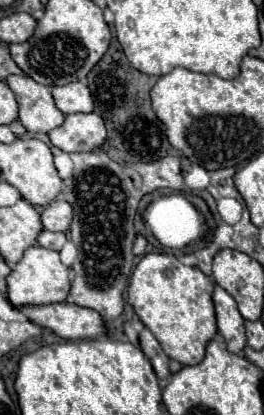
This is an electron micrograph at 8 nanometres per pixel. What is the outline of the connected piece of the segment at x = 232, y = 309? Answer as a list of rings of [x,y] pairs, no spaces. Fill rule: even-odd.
[[[216,286],[212,300],[214,300],[214,308],[216,308],[218,332],[224,336],[230,352],[242,354],[242,350],[246,346],[246,332],[244,332],[244,318],[238,312],[236,300],[220,286]]]

